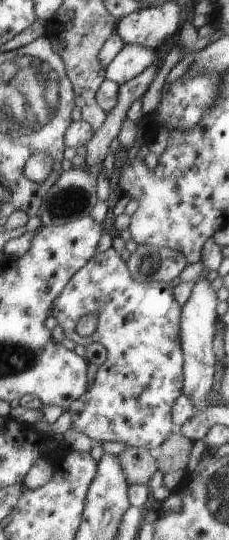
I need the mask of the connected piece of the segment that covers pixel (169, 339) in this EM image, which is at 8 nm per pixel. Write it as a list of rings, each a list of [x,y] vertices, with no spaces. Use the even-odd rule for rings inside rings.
[[[111,247],[102,253],[96,252],[82,269],[74,273],[62,293],[54,300],[52,315],[57,325],[64,330],[66,338],[83,346],[97,341],[106,347],[108,353],[106,361],[98,367],[92,387],[70,405],[68,411],[75,431],[102,444],[106,441],[120,441],[128,447],[156,452],[159,445],[175,430],[171,413],[174,401],[183,394],[184,354],[180,335],[182,306],[176,301],[172,289],[170,283],[166,282],[132,281],[126,262]],[[88,313],[96,313],[98,317],[96,331],[89,337],[80,336],[76,332],[76,324]]]

